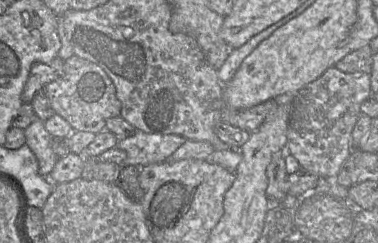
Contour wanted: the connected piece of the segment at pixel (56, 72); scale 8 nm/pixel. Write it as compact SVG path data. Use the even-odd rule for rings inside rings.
M55 57L49 63L35 63L30 68L21 99L23 103L31 103L34 96L42 92L45 85L64 75L64 60Z

